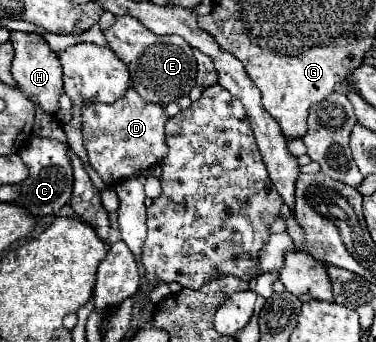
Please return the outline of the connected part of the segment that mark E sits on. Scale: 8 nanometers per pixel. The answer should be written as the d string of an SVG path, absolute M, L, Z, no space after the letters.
M115 16L113 24L107 30L103 30L103 36L109 48L117 54L117 58L121 58L121 62L127 64L131 74L131 86L147 102L169 104L179 100L181 96L187 96L195 86L197 62L193 58L193 50L187 46L187 42L183 42L183 38L157 36L133 16Z

